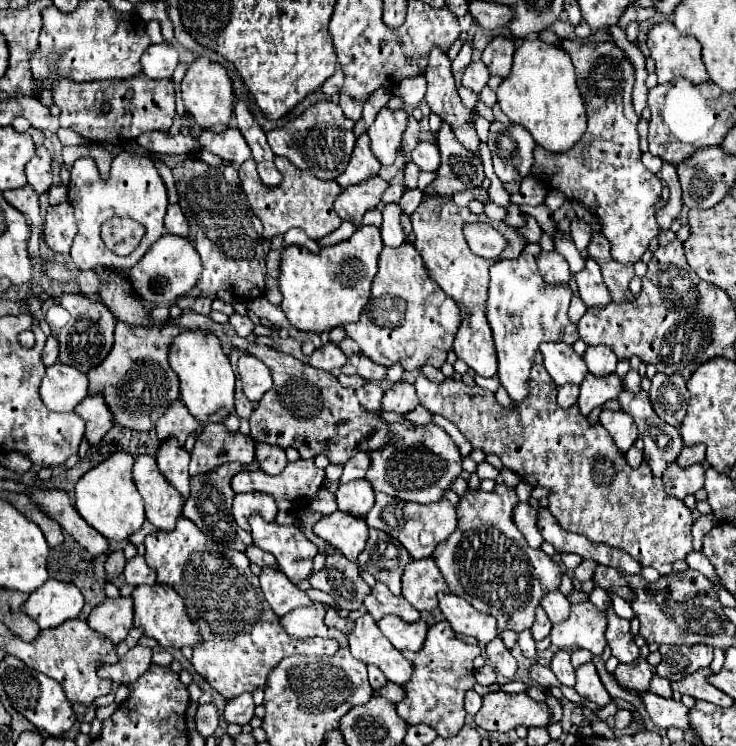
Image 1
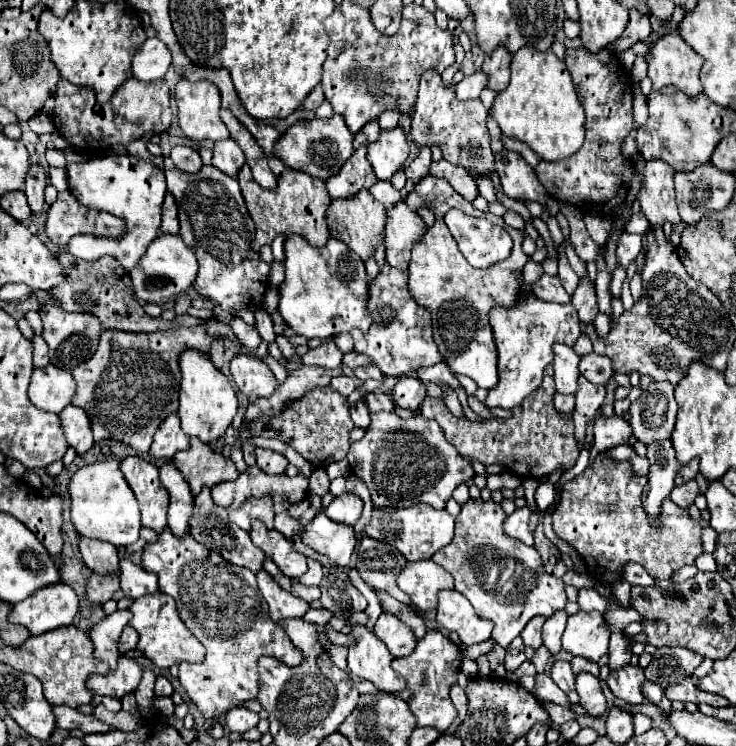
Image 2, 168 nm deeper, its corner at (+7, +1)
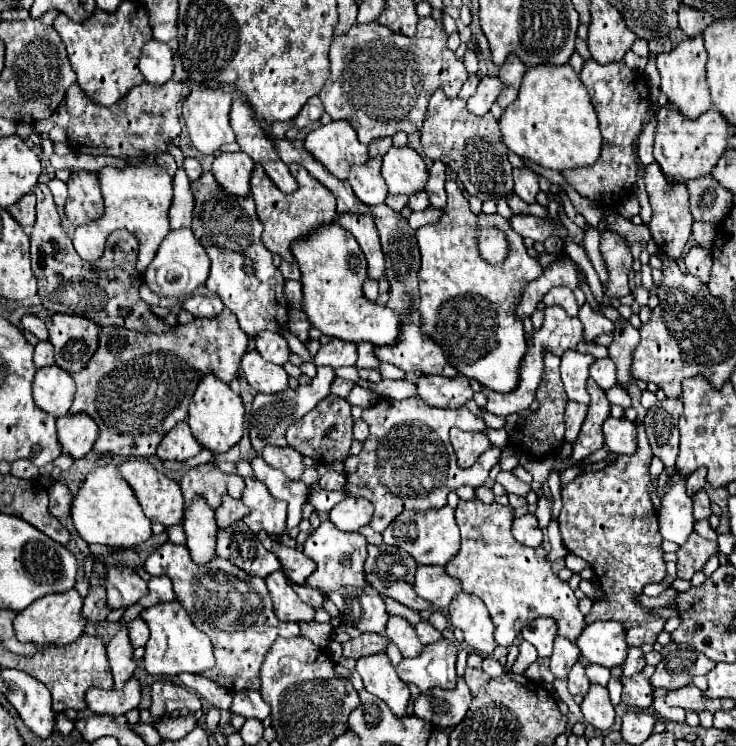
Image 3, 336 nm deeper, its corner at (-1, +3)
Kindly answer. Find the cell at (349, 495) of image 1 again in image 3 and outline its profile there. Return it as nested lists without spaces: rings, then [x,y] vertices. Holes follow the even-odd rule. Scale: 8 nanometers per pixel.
[[[346,497],[334,511],[330,511],[330,521],[340,531],[358,531],[362,525],[368,525],[372,519],[372,503],[362,497]]]

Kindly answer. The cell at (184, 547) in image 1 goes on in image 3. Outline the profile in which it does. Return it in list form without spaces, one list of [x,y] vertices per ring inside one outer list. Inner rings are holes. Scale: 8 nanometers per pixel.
[[[166,541],[148,555],[144,569],[150,575],[168,575],[172,579],[176,599],[188,611],[192,623],[210,637],[214,645],[216,667],[198,675],[212,679],[214,683],[232,693],[246,689],[258,691],[258,671],[270,645],[278,637],[300,637],[298,623],[280,623],[280,619],[274,615],[274,607],[270,603],[270,593],[264,579],[246,575],[246,571],[238,569],[222,557],[214,557],[210,563],[198,567],[190,559],[186,545],[174,545]]]

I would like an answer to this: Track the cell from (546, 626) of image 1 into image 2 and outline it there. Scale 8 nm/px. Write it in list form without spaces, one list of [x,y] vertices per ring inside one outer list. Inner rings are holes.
[[[532,617],[532,621],[526,625],[526,629],[520,633],[522,641],[526,647],[538,649],[542,645],[542,625],[544,625],[544,617]]]

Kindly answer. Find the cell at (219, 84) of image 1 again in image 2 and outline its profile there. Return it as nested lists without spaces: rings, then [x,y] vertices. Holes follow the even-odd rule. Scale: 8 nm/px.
[[[180,79],[180,83],[176,85],[176,105],[178,125],[188,139],[196,143],[204,139],[228,139],[228,129],[218,115],[220,91],[214,83],[188,83],[186,79]]]

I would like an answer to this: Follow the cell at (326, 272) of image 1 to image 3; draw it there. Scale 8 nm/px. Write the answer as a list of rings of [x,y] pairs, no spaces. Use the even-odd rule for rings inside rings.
[[[338,225],[320,227],[314,235],[294,241],[292,255],[302,273],[302,311],[308,315],[312,327],[320,329],[322,335],[352,343],[368,341],[372,345],[392,345],[398,341],[400,315],[364,295],[362,283],[368,277],[366,259],[348,231]]]

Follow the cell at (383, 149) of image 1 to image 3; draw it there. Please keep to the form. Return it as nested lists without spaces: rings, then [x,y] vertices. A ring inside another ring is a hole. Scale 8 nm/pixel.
[[[410,145],[390,147],[382,157],[382,177],[392,195],[412,195],[426,185],[426,163]]]

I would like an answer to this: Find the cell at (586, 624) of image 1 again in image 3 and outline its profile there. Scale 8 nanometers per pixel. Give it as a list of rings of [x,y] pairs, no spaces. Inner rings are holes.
[[[616,621],[588,623],[582,629],[582,635],[576,639],[576,645],[584,659],[604,667],[622,665],[628,649],[624,641],[624,629]]]

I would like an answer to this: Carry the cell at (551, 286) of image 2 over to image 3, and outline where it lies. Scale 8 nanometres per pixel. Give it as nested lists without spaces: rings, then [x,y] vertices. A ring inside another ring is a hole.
[[[554,287],[554,291],[548,291],[542,301],[544,301],[544,305],[560,305],[560,307],[564,307],[568,315],[578,315],[576,297],[568,287]]]

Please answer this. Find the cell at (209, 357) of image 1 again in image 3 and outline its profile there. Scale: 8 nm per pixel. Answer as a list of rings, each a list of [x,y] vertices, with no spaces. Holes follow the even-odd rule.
[[[204,375],[188,407],[188,425],[196,441],[214,453],[224,453],[240,441],[242,429],[244,429],[242,421],[244,421],[244,403],[240,395],[236,395],[228,387],[228,383],[222,383],[216,375],[210,375],[210,377]]]

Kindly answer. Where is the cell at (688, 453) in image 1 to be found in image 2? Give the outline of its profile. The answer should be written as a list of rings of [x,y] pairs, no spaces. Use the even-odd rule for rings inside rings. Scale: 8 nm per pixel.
[[[694,459],[694,461],[690,461],[688,465],[682,465],[682,467],[680,467],[680,471],[678,471],[678,481],[686,483],[686,481],[694,479],[696,473],[698,473],[698,459]]]

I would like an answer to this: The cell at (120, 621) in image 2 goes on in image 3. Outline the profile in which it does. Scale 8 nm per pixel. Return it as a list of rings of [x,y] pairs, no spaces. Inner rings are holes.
[[[122,625],[120,631],[110,639],[106,647],[106,657],[114,675],[114,689],[122,689],[122,685],[132,677],[136,669],[136,659],[132,657],[134,647],[128,639],[128,625]]]

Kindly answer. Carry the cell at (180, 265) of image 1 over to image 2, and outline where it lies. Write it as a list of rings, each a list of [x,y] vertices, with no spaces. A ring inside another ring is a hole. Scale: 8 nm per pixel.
[[[160,233],[154,243],[150,243],[148,251],[142,255],[140,263],[130,271],[132,277],[132,287],[136,297],[142,303],[154,303],[154,305],[164,305],[168,299],[184,293],[196,279],[198,273],[198,261],[196,255],[192,253],[190,247],[182,241],[180,235],[168,235]]]

